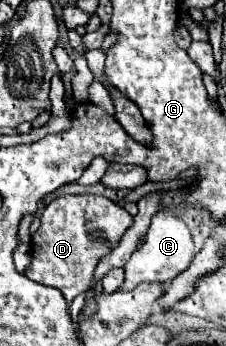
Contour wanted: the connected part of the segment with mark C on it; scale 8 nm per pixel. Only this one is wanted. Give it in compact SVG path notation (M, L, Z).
M160 209L152 217L150 231L146 233L146 243L138 251L134 251L130 261L126 263L126 281L122 285L122 291L130 291L140 283L170 281L176 275L180 275L184 269L188 269L192 257L194 257L194 243L192 243L190 229L172 211Z

